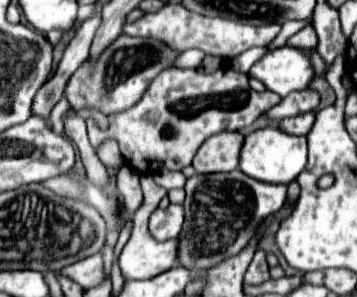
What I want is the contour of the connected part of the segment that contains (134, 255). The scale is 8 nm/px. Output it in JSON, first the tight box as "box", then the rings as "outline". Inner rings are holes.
{"box":[118,173,178,279],"outline":[[[144,173],[140,177],[140,183],[142,183],[142,191],[144,191],[144,203],[142,203],[142,207],[132,217],[134,219],[132,235],[130,235],[128,243],[124,245],[124,249],[122,249],[122,255],[118,257],[118,265],[120,265],[120,271],[122,271],[124,279],[150,279],[150,277],[156,277],[158,273],[164,273],[166,269],[176,265],[176,247],[178,247],[176,239],[158,243],[158,241],[152,241],[152,237],[150,237],[148,229],[146,229],[146,221],[148,221],[152,209],[156,209],[160,199],[166,195],[166,189],[156,185],[152,175],[148,175],[148,173]]]}

